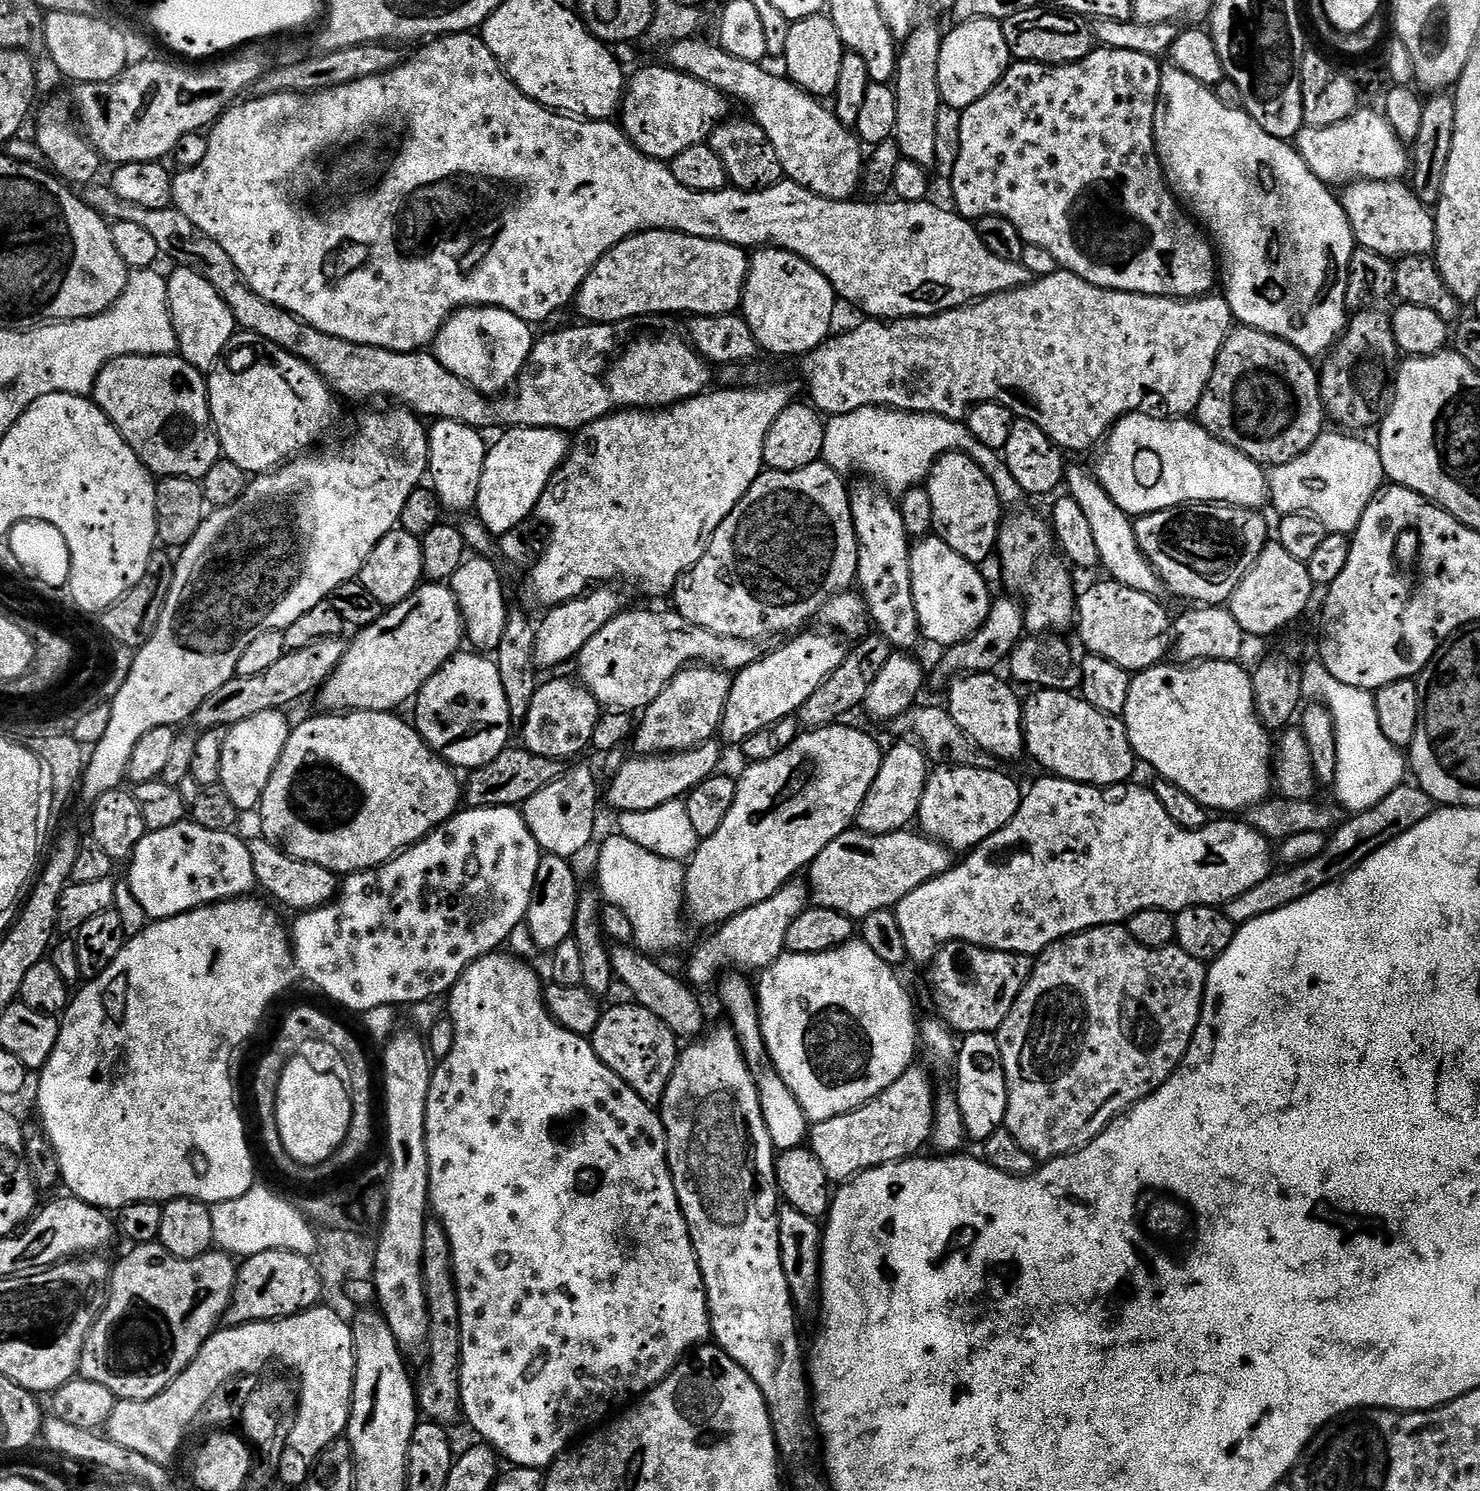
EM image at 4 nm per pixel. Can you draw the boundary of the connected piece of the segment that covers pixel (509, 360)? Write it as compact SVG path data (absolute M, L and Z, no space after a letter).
M464 306L452 312L441 325L434 339L434 355L450 374L462 378L471 388L496 394L507 389L524 369L524 363L532 353L532 332L525 320L505 308Z

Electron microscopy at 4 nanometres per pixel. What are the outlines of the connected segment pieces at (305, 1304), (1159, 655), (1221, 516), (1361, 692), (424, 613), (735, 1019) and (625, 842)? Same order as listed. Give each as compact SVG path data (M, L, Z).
M288 1249L263 1251L247 1257L237 1269L236 1283L228 1308L222 1317L227 1327L256 1323L259 1320L279 1320L299 1315L320 1301L321 1282L311 1257Z
M1104 578L1101 584L1092 584L1081 591L1078 596L1078 628L1080 624L1080 640L1088 647L1087 651L1094 656L1101 656L1118 666L1122 666L1129 674L1144 672L1155 668L1169 655L1174 644L1172 635L1173 617L1168 616L1161 601L1154 596L1147 596L1130 586L1122 586L1111 578Z
M1185 504L1139 517L1135 521L1136 540L1170 592L1197 600L1194 602L1200 606L1220 606L1231 601L1234 590L1256 565L1264 545L1269 543L1270 524L1268 528L1260 515L1257 509L1236 508L1232 504Z
M1315 663L1303 669L1302 690L1305 697L1312 698L1316 688L1320 688L1321 694L1324 695L1323 703L1332 711L1338 750L1338 770L1334 785L1337 798L1335 799L1339 807L1349 813L1365 812L1378 806L1382 798L1386 798L1395 788L1405 783L1405 753L1392 745L1390 738L1386 738L1386 734L1382 734L1382 726L1378 726L1375 695L1367 688L1346 686L1346 682L1338 682L1338 678L1330 675L1323 663Z
M424 582L402 602L384 611L370 626L355 633L352 644L344 649L340 664L332 671L332 676L319 689L321 709L332 714L345 712L392 712L400 710L404 703L420 695L422 686L451 656L461 651L462 621L460 607L451 587L444 582Z
M728 976L720 984L720 1004L724 1007L729 1022L732 1023L730 1031L740 1043L740 1052L754 1078L754 1086L762 1102L762 1114L766 1118L766 1130L772 1139L773 1149L787 1150L801 1147L809 1139L810 1121L768 1054L768 1047L764 1041L764 1028L760 1024L757 989L753 985L751 988L740 976Z
M613 834L600 848L598 891L611 907L630 918L635 947L645 954L672 952L683 942L684 920L680 915L686 912L685 875L681 861L662 858L619 834Z

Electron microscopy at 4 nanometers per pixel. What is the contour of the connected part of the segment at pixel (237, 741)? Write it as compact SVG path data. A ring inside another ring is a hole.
M262 710L262 714L254 714L254 718L234 724L224 733L219 785L226 790L241 814L255 813L259 809L266 782L270 782L278 758L282 758L290 731L290 723L284 715L280 710Z

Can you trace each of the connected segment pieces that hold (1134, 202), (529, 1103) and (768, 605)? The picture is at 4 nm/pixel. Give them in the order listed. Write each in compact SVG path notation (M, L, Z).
M1103 46L1093 47L1092 53L1081 60L1075 60L1072 64L1035 64L1029 60L1023 62L1013 62L1008 65L1006 74L992 87L978 102L974 102L969 108L961 111L961 149L958 153L957 165L954 166L953 176L950 179L952 186L952 196L956 199L954 204L955 211L959 212L966 220L977 221L983 216L1001 216L1010 222L1014 222L1014 230L1023 238L1025 244L1042 246L1042 250L1050 250L1054 258L1060 263L1061 269L1073 272L1078 278L1090 282L1099 288L1113 288L1119 292L1137 292L1143 296L1170 296L1173 298L1199 298L1207 296L1213 291L1212 288L1218 284L1218 256L1210 243L1209 237L1198 227L1197 221L1182 207L1181 201L1177 199L1171 188L1168 186L1168 180L1164 176L1164 168L1160 165L1160 159L1156 153L1156 139L1154 138L1154 114L1156 113L1156 103L1160 93L1160 70L1162 64L1157 57L1138 54L1134 50L1114 50Z
M504 950L491 952L489 956L483 956L475 960L461 974L451 992L447 993L447 1015L454 1022L454 1050L450 1050L448 1057L435 1065L432 1081L430 1082L430 1090L428 1091L428 1101L426 1102L424 1137L426 1138L426 1150L428 1151L428 1199L430 1208L448 1232L448 1240L452 1246L452 1268L456 1271L456 1287L458 1288L458 1302L460 1303L459 1373L460 1407L463 1419L465 1421L468 1419L472 1423L473 1430L481 1436L479 1439L491 1445L505 1461L508 1459L509 1465L518 1468L547 1470L569 1451L570 1445L568 1443L575 1436L582 1435L587 1428L594 1427L603 1416L610 1415L615 1408L622 1407L621 1409L623 1409L629 1402L643 1397L650 1389L655 1388L656 1385L664 1381L672 1373L673 1368L681 1360L685 1359L686 1353L689 1353L696 1345L709 1339L710 1321L708 1318L708 1295L704 1289L700 1261L696 1259L696 1251L688 1233L688 1223L680 1212L678 1194L674 1190L674 1182L668 1169L668 1133L664 1130L659 1111L653 1105L646 1103L625 1080L618 1078L618 1074L614 1074L614 1070L607 1068L596 1057L591 1039L566 1030L549 1014L548 1006L544 1003L544 988L542 983L540 984L540 976L528 964L530 963L527 959L515 954L509 954Z
M817 462L806 466L802 470L793 472L774 472L765 470L746 490L746 494L730 510L730 514L718 526L718 530L712 535L712 541L708 543L708 549L702 554L700 561L691 570L681 576L675 586L674 597L676 596L675 611L680 613L682 618L694 622L694 626L702 626L714 634L726 634L730 638L742 638L743 640L761 641L762 636L772 636L775 632L786 632L790 628L800 628L831 596L839 592L847 593L851 584L857 583L856 571L858 570L858 542L856 531L852 521L852 502L850 499L850 488L847 488L845 477L835 472L829 464Z

